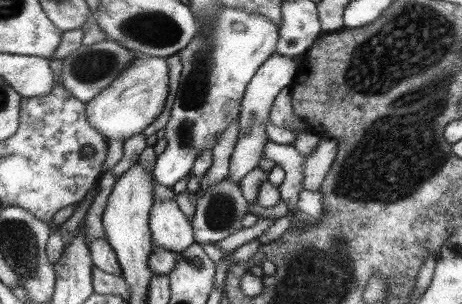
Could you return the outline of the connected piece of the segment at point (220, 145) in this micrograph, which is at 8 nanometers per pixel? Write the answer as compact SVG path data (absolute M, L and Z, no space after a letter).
M238 118L221 133L217 143L211 148L211 167L209 167L207 175L201 179L196 194L205 192L205 190L207 190L209 186L213 186L217 180L227 177L229 156L231 156L231 152L233 152L233 146L235 146L235 139L237 136L237 123Z

